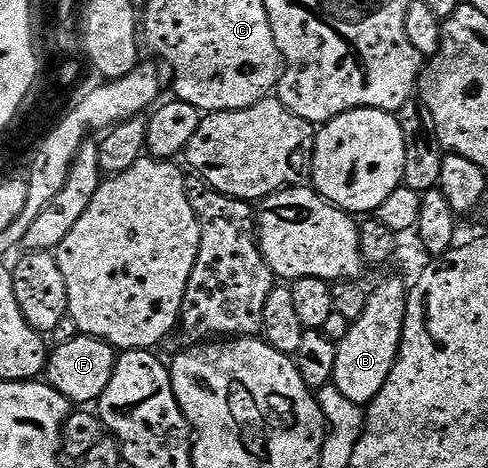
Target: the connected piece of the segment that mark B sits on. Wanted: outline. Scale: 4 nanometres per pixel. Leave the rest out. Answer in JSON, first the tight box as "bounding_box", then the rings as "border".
{"bounding_box":[332,277,409,407],"border":[[[388,277],[377,289],[368,294],[366,311],[357,321],[351,322],[346,331],[346,339],[342,339],[336,347],[338,363],[334,363],[332,376],[336,389],[346,395],[355,405],[367,407],[382,391],[390,371],[400,354],[402,343],[402,327],[406,319],[406,303],[409,286],[404,285],[400,277]]]}

